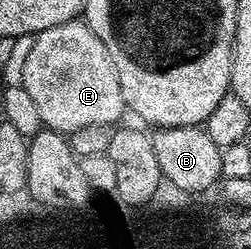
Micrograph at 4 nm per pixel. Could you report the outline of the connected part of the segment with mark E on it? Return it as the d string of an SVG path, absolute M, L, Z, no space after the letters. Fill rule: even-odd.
M84 20L55 24L55 28L36 34L30 41L21 86L35 100L42 123L66 136L87 124L112 127L122 121L121 113L127 110L111 56Z

